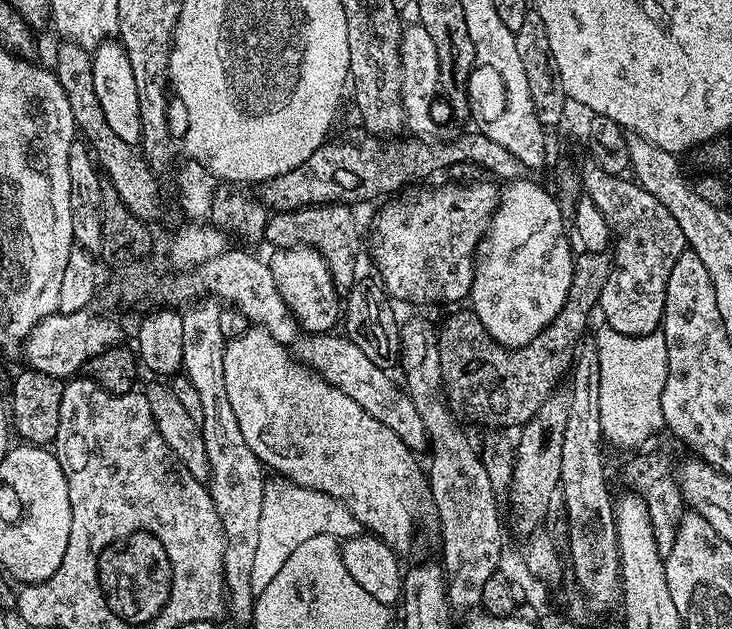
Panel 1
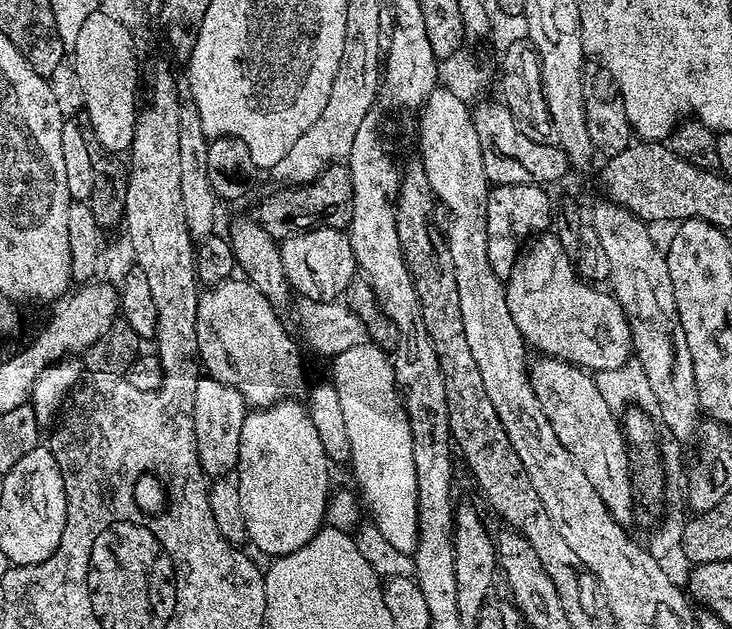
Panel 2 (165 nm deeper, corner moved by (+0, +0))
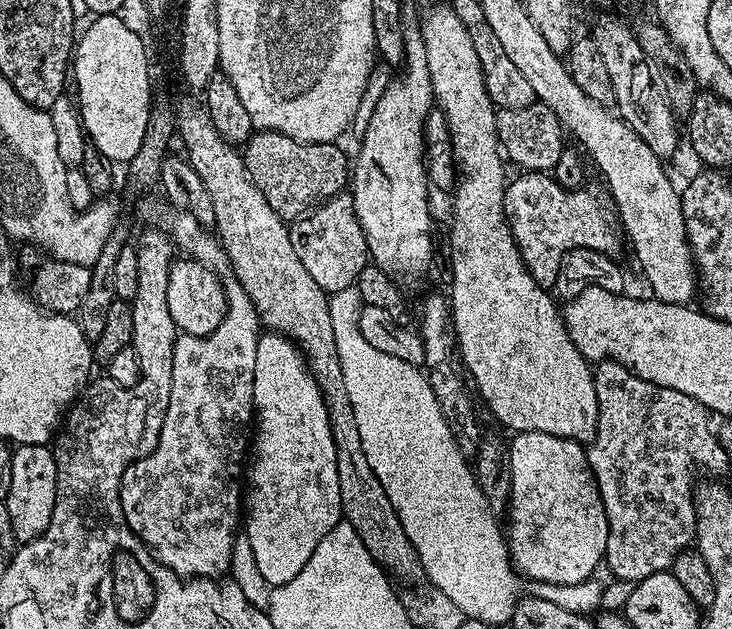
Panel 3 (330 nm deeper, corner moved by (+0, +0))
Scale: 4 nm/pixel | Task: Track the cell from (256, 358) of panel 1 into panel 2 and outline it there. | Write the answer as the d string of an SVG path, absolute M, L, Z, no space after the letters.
M231 278L199 293L196 301L196 329L198 330L198 360L209 377L232 384L244 395L244 403L256 410L269 408L285 394L292 394L304 380L300 365L300 348L292 341L286 325L280 321L277 305L271 304L247 278Z

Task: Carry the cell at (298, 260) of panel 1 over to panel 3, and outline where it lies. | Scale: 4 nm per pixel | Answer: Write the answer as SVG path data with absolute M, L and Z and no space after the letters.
M351 191L338 193L291 221L288 233L290 246L294 246L294 254L298 254L298 262L306 266L310 278L314 278L314 282L318 282L318 286L326 293L353 287L358 274L370 263L366 238L358 223Z

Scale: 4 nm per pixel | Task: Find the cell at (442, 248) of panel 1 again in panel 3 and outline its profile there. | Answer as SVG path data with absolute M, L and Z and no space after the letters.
M524 172L513 184L511 181L504 189L504 219L510 226L512 237L518 246L524 265L528 267L534 282L538 282L540 288L551 289L552 283L560 280L560 266L564 262L564 255L570 250L589 248L598 250L606 256L617 255L620 240L622 244L621 233L610 212L610 217L608 217L607 210L600 205L599 198L587 190L588 188L584 186L574 190L564 189L551 175L542 172Z

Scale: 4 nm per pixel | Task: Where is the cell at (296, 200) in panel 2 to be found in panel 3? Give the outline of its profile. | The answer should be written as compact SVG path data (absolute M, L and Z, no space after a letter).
M253 131L242 148L244 165L262 198L285 221L291 222L345 191L350 180L350 160L336 142L303 144L280 132Z

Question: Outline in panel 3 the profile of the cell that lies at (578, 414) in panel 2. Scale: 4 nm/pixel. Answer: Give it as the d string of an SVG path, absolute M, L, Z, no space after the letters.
M436 4L432 9L429 10L428 13L425 14L424 17L418 20L420 25L420 33L422 34L422 38L424 39L424 45L426 46L426 66L430 66L430 82L432 83L432 95L434 97L434 104L439 111L444 114L444 121L448 124L448 139L451 143L451 153L455 157L455 163L458 165L459 172L459 180L455 185L454 192L456 192L456 197L452 200L452 256L456 259L456 265L452 268L452 296L450 295L450 311L452 313L452 329L456 332L456 343L458 345L458 356L462 361L463 367L466 369L468 367L467 375L470 377L472 375L471 383L474 385L476 383L475 391L478 393L480 391L480 396L482 399L488 403L488 408L493 412L494 415L497 416L498 419L501 420L502 423L505 424L506 427L512 428L511 431L513 433L518 432L541 432L542 434L554 434L555 436L560 436L564 440L579 440L581 442L590 442L596 436L596 427L598 426L598 398L596 397L596 391L594 390L594 378L592 377L594 368L593 365L584 357L583 354L578 350L578 346L574 346L574 342L570 338L570 334L564 329L564 319L562 317L561 309L556 308L556 304L552 301L552 292L546 288L540 288L538 286L538 282L534 282L534 278L530 274L530 270L526 265L524 265L524 260L520 257L520 251L518 250L518 246L514 242L514 238L512 237L512 231L510 230L510 226L508 225L507 220L504 219L504 189L506 187L506 179L504 180L504 164L505 161L502 159L502 152L500 146L500 139L496 137L496 114L497 109L494 107L492 100L488 97L488 91L486 90L486 86L484 85L484 75L482 74L482 66L478 62L478 54L474 50L474 42L470 42L470 34L466 34L466 26L462 26L462 18L458 18L458 14L452 11L451 7L445 6L444 8L440 4Z

